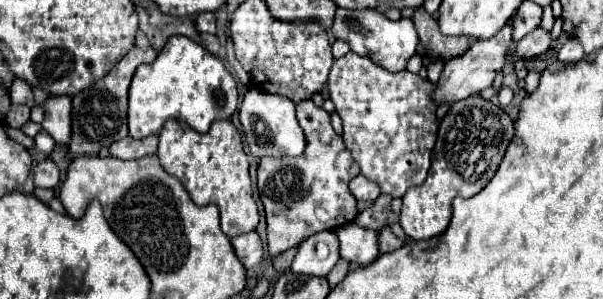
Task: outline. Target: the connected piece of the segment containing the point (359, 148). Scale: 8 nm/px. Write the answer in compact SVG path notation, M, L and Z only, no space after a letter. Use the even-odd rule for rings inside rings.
M346 53L334 61L328 89L336 113L344 123L344 143L360 163L360 173L376 181L382 193L402 197L408 187L424 183L430 169L430 153L436 139L436 103L432 101L434 83L416 73L390 73L372 59Z

